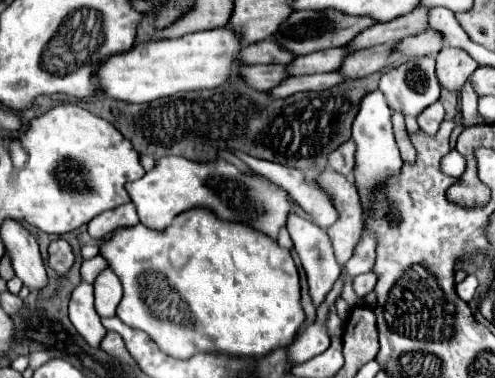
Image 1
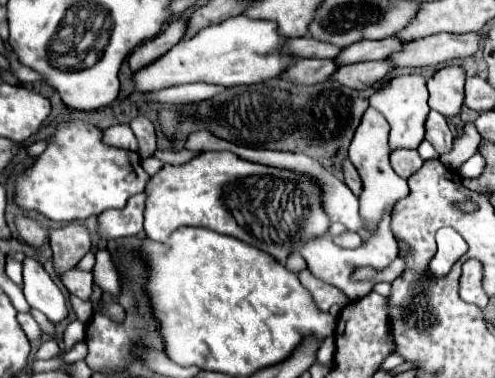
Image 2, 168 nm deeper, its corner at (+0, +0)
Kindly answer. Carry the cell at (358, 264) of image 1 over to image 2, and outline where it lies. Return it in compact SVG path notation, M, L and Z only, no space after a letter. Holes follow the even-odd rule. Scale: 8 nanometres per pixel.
M367 109L361 125L355 131L355 137L351 141L349 147L349 159L351 163L357 167L361 181L363 181L363 193L359 197L361 203L361 215L367 223L367 227L361 231L361 237L369 237L369 233L375 231L375 227L379 225L383 213L387 207L393 207L397 203L397 199L407 197L409 195L409 187L407 187L407 179L399 177L389 163L389 143L387 143L387 135L389 135L389 123L385 119L381 119L381 115L375 109Z

